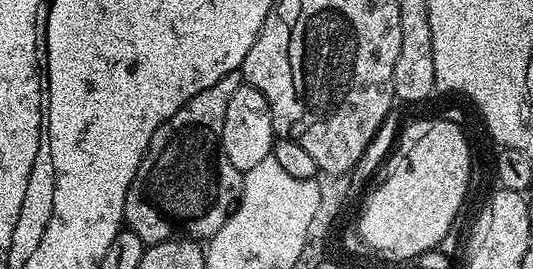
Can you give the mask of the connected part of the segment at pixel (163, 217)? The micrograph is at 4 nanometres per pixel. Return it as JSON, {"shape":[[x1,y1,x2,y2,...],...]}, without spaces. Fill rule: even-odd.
{"shape":[[238,73,221,76,217,84,197,92,173,117,153,136,137,172,127,189,123,220,126,229,137,232,145,244,167,242,176,236,186,236,192,240,209,240,225,224,225,220,235,209,239,194,243,190,244,173,229,162,220,146,222,125,228,111,229,100,236,95,241,78]]}

